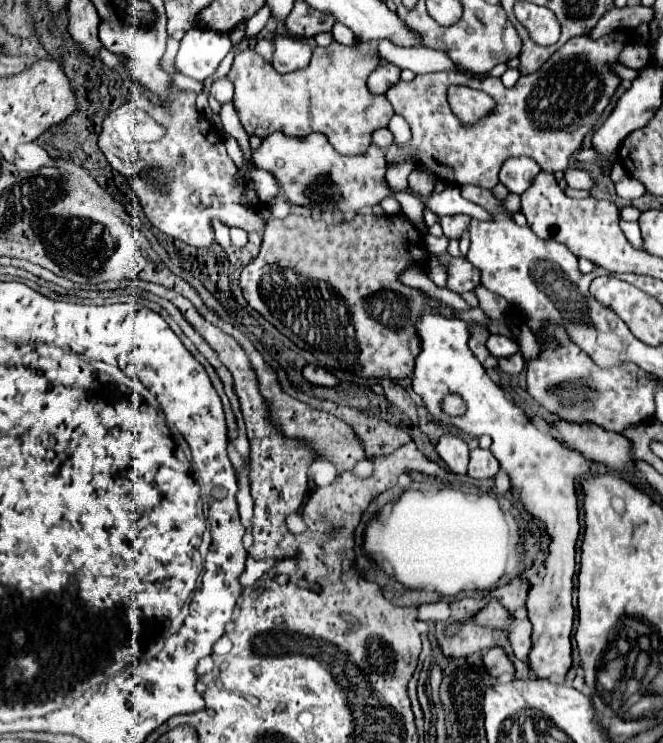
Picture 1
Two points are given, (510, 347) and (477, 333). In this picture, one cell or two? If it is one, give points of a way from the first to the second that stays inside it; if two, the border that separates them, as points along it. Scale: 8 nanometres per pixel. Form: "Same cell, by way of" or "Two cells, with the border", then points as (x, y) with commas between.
Two cells, with the border (490, 334), (490, 337), (487, 339), (486, 346), (489, 350), (489, 353), (491, 353), (492, 356), (497, 357)

